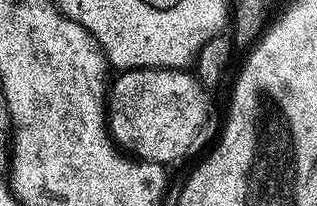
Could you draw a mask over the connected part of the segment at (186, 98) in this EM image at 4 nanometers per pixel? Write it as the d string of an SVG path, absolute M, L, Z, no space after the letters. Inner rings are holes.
M126 69L117 77L106 97L106 124L115 144L137 153L132 155L144 163L169 163L186 156L208 117L205 86L184 69Z

